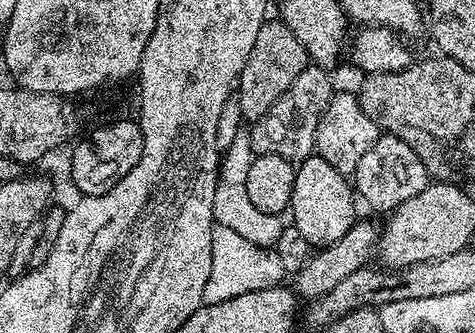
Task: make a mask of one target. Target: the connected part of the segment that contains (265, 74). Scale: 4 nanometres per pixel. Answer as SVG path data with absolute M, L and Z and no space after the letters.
M280 19L266 20L265 24L259 27L259 35L255 35L255 47L251 47L251 55L247 55L247 63L235 86L235 105L237 101L242 115L247 119L246 122L252 123L263 115L267 115L267 111L271 111L273 104L288 91L291 83L295 83L295 79L308 64L310 64L309 56L303 43L299 43L295 31L291 31L291 27L287 27L285 22Z

